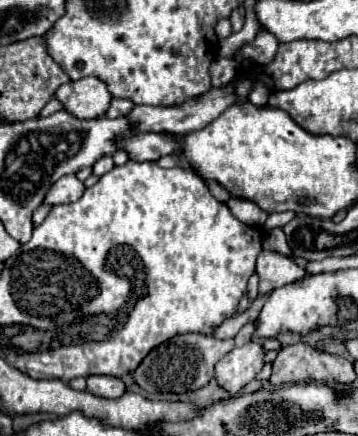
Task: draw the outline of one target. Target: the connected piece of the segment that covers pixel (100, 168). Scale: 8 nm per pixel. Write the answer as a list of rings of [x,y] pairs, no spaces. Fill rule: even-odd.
[[[103,156],[103,158],[99,158],[99,160],[93,164],[93,174],[95,174],[97,178],[101,178],[101,176],[107,174],[113,166],[115,166],[115,164],[113,164],[113,158],[111,158],[111,156]]]

